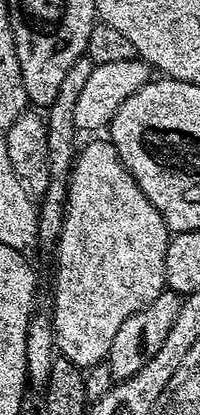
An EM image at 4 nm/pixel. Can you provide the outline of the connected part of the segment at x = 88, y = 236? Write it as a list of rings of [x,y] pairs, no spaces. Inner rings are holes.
[[[101,138],[90,139],[93,141],[76,153],[72,175],[69,177],[65,220],[55,244],[57,290],[53,294],[53,308],[51,307],[55,348],[64,359],[82,370],[102,363],[108,357],[111,342],[115,342],[119,326],[123,326],[131,314],[143,310],[147,302],[155,302],[155,298],[166,291],[165,259],[171,235],[159,210],[151,206],[135,178],[117,157],[112,140],[97,139]]]

